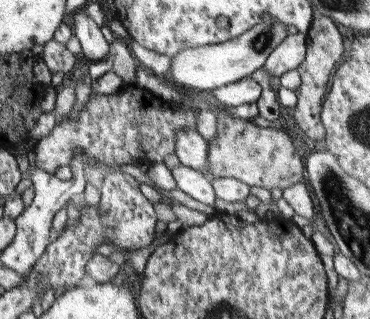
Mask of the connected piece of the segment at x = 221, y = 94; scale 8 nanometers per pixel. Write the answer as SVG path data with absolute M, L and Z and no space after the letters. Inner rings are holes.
M251 76L245 77L236 83L228 83L211 91L217 101L226 106L238 107L246 103L258 102L262 96L262 87Z

